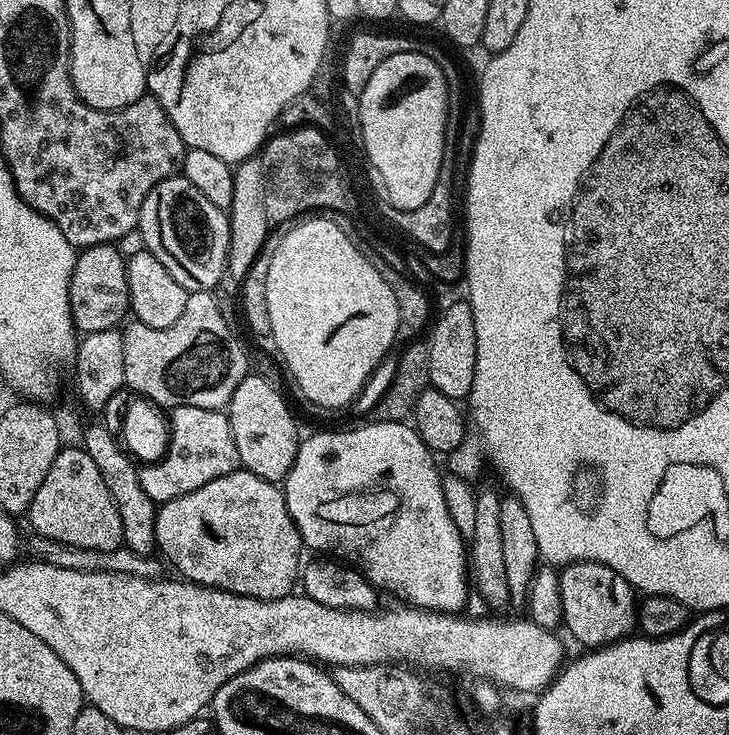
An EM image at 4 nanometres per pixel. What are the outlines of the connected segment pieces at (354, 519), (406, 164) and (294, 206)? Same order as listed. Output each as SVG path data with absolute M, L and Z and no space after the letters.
M377 420L367 423L361 428L352 428L349 432L316 432L309 440L308 437L301 439L300 449L294 458L294 466L290 466L288 476L282 482L286 506L294 518L296 529L300 531L301 541L307 547L309 544L314 551L320 552L316 554L331 554L333 557L343 558L349 565L362 570L373 588L381 593L389 592L390 595L397 596L400 599L397 601L405 605L413 608L428 608L431 612L459 613L465 607L470 595L470 556L466 551L466 538L459 532L458 526L454 524L450 511L447 509L442 472L436 469L437 457L432 449L424 445L411 423L378 422Z
M419 50L399 52L390 58L386 58L386 62L382 62L382 66L378 66L378 70L374 70L374 74L370 74L370 82L366 82L364 89L359 92L358 100L360 100L358 113L361 138L364 140L364 152L374 170L378 170L378 173L382 176L387 200L400 211L418 210L418 206L422 206L422 202L426 202L426 198L430 198L431 192L434 191L434 182L438 182L438 170L442 167L443 131L446 130L447 118L447 82L446 78L443 77L442 70L425 53Z
M298 127L281 131L280 134L281 136L273 135L265 140L263 148L249 160L242 160L235 165L234 198L228 212L230 242L228 243L226 276L229 281L231 279L233 282L243 280L246 270L254 266L254 258L258 250L262 250L262 242L266 242L268 235L279 224L287 220L295 221L305 214L315 213L312 212L315 208L324 210L327 204L336 204L332 212L338 214L340 204L344 204L344 196L340 196L340 177L336 173L336 160L333 160L332 152L325 143L325 133L315 127Z

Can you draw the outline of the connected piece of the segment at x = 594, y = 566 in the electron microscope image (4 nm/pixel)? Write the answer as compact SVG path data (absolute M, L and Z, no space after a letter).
M579 560L573 564L563 565L559 569L562 586L563 627L585 649L603 648L605 644L613 644L633 635L638 607L638 593L635 588L622 578L610 566L602 566L602 562Z

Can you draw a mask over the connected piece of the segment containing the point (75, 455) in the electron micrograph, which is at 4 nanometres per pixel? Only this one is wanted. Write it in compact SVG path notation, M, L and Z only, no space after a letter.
M68 446L61 447L58 458L54 458L54 466L50 466L50 470L46 474L46 482L42 482L42 486L38 486L38 494L34 494L34 502L30 502L26 519L32 523L31 531L37 536L45 536L54 542L66 542L66 546L78 546L86 550L114 550L121 547L124 543L124 535L122 534L122 518L118 518L118 506L114 506L114 498L110 494L110 490L106 490L106 482L102 482L102 474L98 474L98 466L94 466L90 454L86 454L83 447L76 446L76 448L68 448Z

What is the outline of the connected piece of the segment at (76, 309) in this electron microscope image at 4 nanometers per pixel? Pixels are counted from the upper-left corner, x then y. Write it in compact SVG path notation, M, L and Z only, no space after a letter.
M115 243L99 244L83 249L70 274L70 314L77 333L119 329L129 315L126 266L128 261Z

